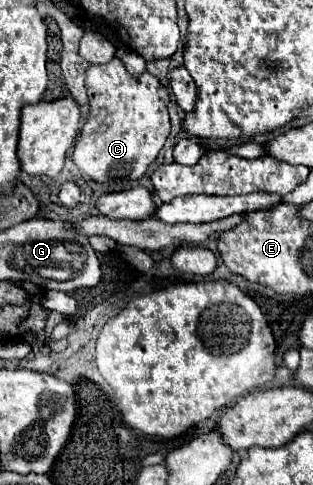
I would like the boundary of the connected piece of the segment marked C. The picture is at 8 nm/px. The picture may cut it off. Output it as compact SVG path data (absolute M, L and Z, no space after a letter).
M117 56L105 66L89 66L85 70L85 88L89 116L75 146L73 162L85 176L101 184L139 180L155 162L171 130L167 88L147 70L141 76L131 76Z

